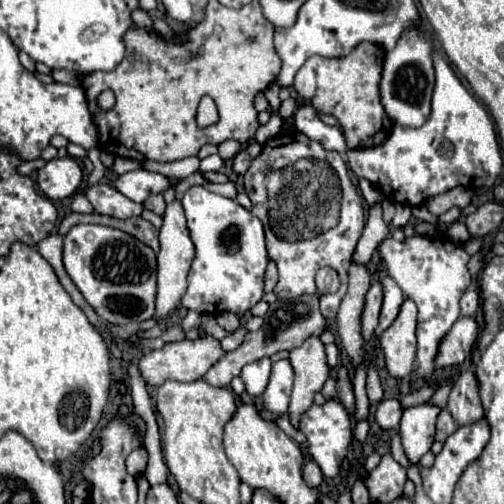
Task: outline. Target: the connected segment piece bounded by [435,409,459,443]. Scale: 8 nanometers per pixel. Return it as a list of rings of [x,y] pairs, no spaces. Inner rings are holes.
[[[443,409],[441,413],[439,413],[439,417],[437,417],[437,435],[435,435],[435,441],[445,441],[451,433],[455,433],[457,431],[457,423],[455,423],[455,419],[451,417],[451,413],[447,411],[447,409]]]

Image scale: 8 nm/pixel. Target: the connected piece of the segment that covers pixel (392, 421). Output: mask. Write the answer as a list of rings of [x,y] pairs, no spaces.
[[[385,399],[379,403],[375,419],[383,429],[397,429],[401,413],[403,413],[403,409],[401,409],[399,399]]]

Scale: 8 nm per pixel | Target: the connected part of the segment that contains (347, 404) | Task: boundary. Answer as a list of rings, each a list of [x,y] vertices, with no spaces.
[[[340,366],[337,370],[336,377],[337,399],[343,403],[345,411],[349,415],[355,415],[355,395],[353,393],[353,385],[348,375],[348,369]]]

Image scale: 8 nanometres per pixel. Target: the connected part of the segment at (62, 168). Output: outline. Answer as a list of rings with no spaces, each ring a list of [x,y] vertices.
[[[73,157],[47,161],[43,169],[39,169],[37,185],[49,199],[65,199],[71,197],[83,181],[83,171]]]

